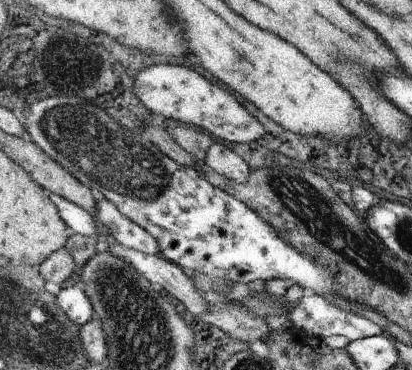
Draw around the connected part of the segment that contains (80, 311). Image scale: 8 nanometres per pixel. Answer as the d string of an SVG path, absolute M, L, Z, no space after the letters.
M80 281L76 285L62 290L58 294L58 306L78 326L84 327L96 319L96 308L94 308L92 298L86 292L84 281Z

